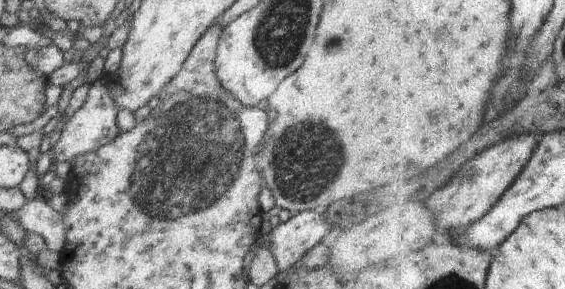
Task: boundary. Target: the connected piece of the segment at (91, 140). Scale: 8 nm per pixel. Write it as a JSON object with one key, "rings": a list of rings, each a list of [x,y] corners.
{"rings":[[[102,75],[98,80],[92,82],[82,106],[75,111],[62,129],[56,145],[51,150],[54,164],[66,161],[71,163],[72,159],[86,155],[90,151],[96,151],[107,143],[112,143],[118,133],[117,113],[118,107],[110,95],[111,75]]]}

